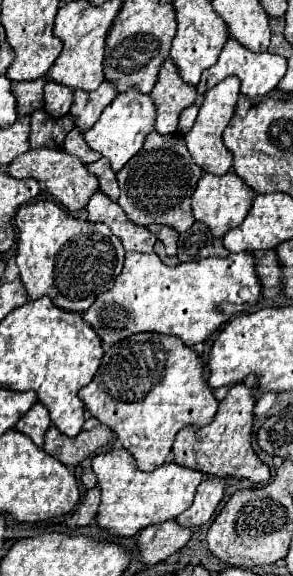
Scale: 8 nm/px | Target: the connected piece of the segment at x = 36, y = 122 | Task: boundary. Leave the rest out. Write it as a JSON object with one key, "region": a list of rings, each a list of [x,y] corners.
{"region":[[[37,109],[31,113],[31,147],[43,147],[43,145],[53,145],[61,147],[65,135],[75,127],[75,119],[71,113],[65,117],[51,117],[45,109]]]}

